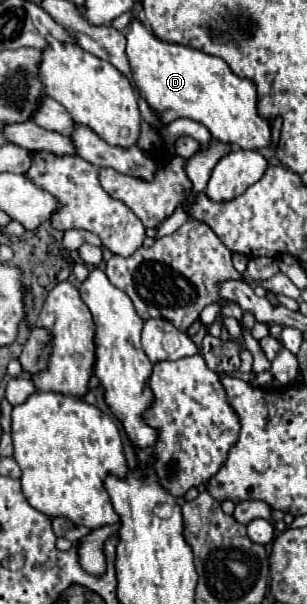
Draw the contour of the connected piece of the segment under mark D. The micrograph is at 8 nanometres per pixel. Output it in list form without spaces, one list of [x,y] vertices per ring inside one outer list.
[[[132,20],[126,40],[126,54],[134,72],[134,82],[150,108],[160,112],[164,124],[178,118],[190,118],[204,124],[214,140],[236,144],[244,150],[270,148],[270,120],[258,116],[258,94],[252,80],[232,74],[222,58],[156,38],[148,26],[138,20]]]

